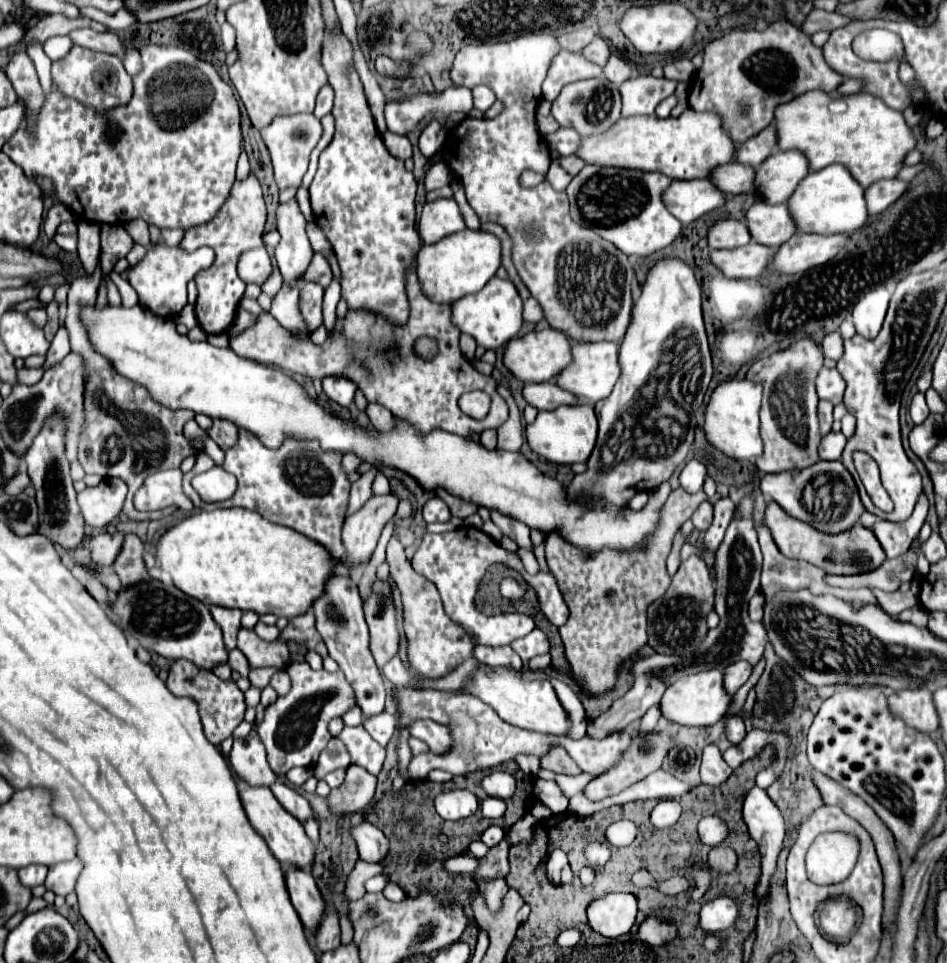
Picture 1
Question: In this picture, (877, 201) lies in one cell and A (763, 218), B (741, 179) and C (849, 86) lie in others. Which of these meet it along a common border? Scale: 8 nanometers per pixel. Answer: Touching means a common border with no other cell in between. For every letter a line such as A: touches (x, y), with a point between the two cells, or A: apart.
A: apart
B: apart
C: apart

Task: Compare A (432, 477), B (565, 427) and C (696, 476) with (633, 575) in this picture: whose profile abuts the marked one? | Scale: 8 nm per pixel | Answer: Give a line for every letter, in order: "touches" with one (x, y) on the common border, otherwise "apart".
A: touches (610, 548)
B: apart
C: touches (689, 492)

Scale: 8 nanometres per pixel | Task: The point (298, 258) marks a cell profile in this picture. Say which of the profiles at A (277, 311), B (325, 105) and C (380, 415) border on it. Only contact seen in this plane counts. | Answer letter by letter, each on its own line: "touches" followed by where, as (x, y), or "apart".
A: touches (291, 283)
B: apart
C: apart

